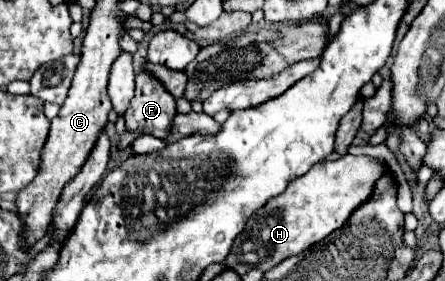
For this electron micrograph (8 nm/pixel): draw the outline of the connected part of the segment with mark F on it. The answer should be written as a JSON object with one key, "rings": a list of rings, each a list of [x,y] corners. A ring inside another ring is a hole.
{"rings":[[[139,73],[135,77],[135,97],[131,99],[131,107],[127,109],[127,113],[123,115],[125,117],[125,127],[129,133],[143,133],[143,135],[169,135],[169,127],[171,127],[171,121],[175,117],[175,99],[173,95],[169,95],[165,91],[165,87],[161,87],[161,83],[157,83],[155,79],[149,79],[149,75],[145,73]]]}

